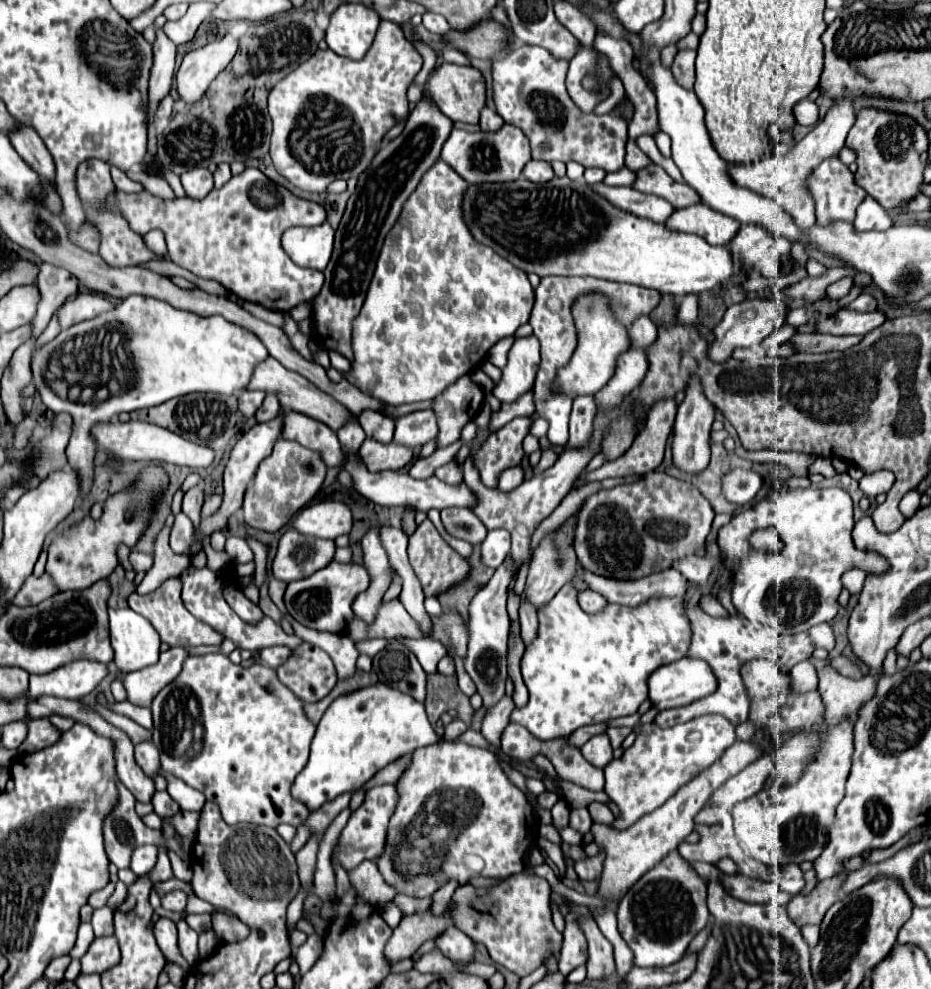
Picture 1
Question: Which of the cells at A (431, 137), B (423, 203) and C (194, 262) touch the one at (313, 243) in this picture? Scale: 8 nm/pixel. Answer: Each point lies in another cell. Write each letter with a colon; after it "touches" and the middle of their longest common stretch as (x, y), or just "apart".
A: touches (331, 252)
B: apart
C: touches (288, 254)

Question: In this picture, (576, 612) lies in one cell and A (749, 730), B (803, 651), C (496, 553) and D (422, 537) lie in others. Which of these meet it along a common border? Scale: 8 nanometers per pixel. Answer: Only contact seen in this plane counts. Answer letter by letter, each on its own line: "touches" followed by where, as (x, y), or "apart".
A: apart
B: touches (689, 627)
C: apart
D: apart

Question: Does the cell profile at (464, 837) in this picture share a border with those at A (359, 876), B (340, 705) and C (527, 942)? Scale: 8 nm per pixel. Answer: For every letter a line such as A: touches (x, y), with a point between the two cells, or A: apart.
A: touches (385, 878)
B: touches (426, 746)
C: touches (516, 873)

